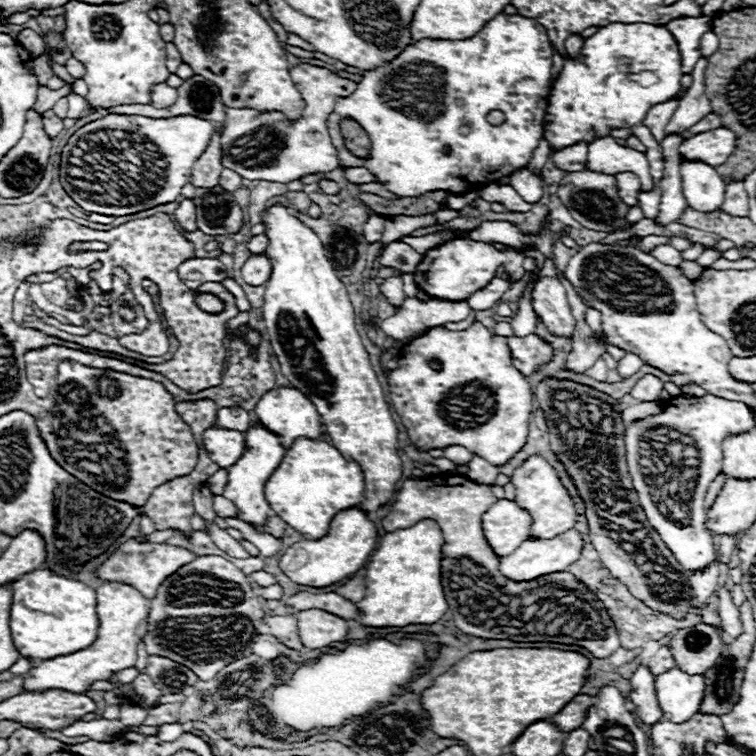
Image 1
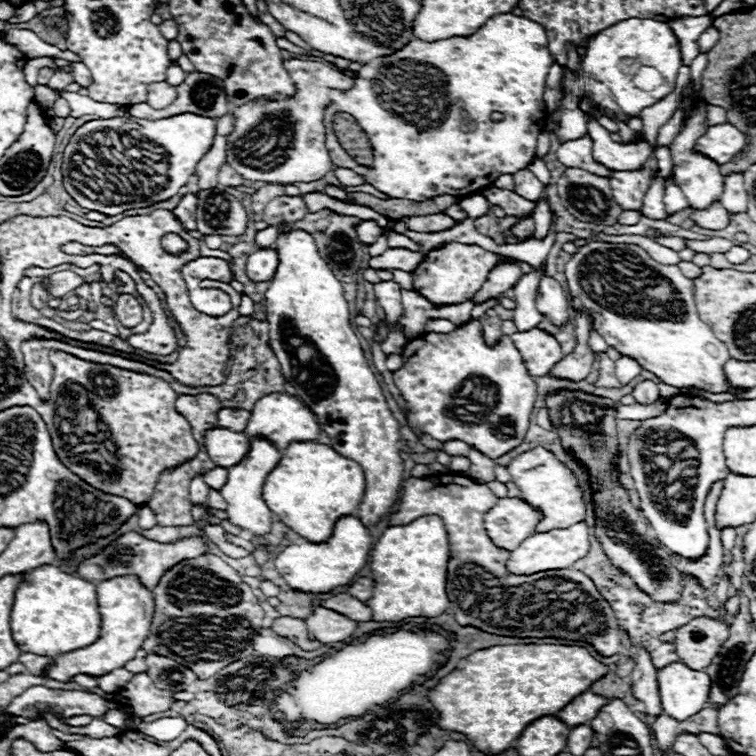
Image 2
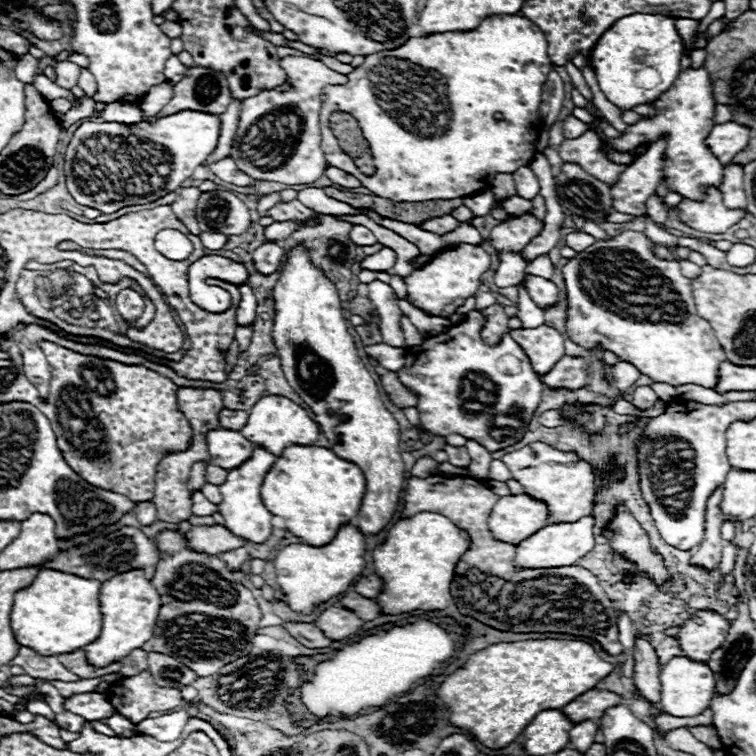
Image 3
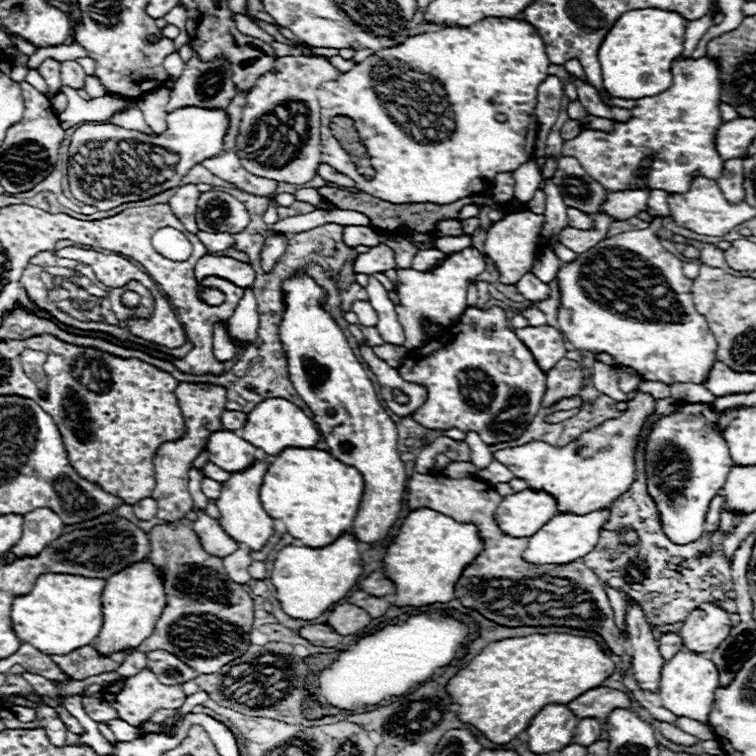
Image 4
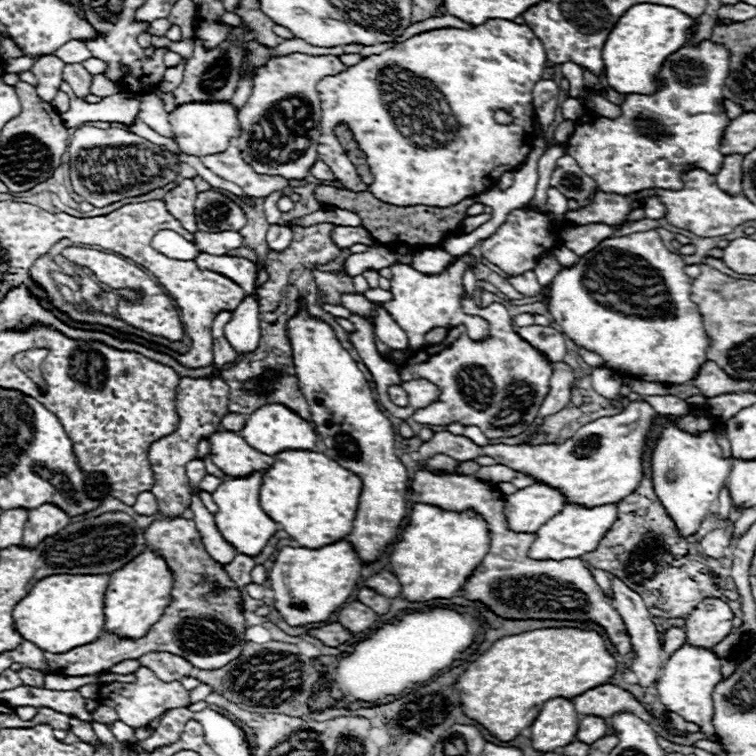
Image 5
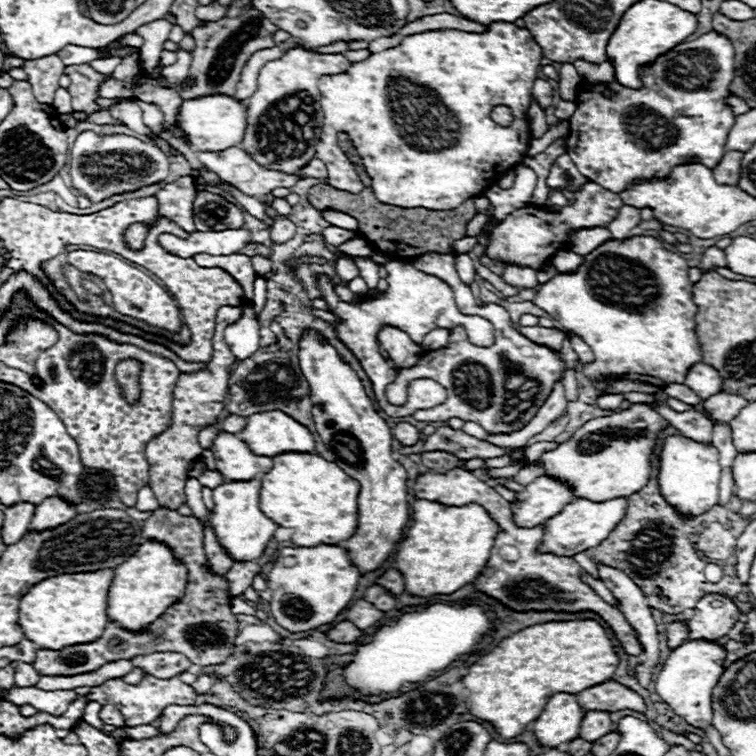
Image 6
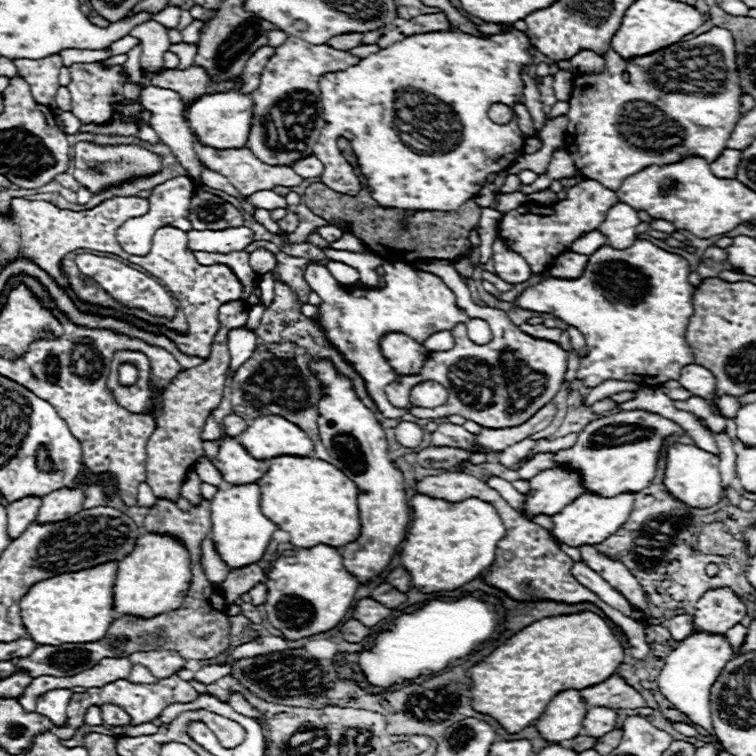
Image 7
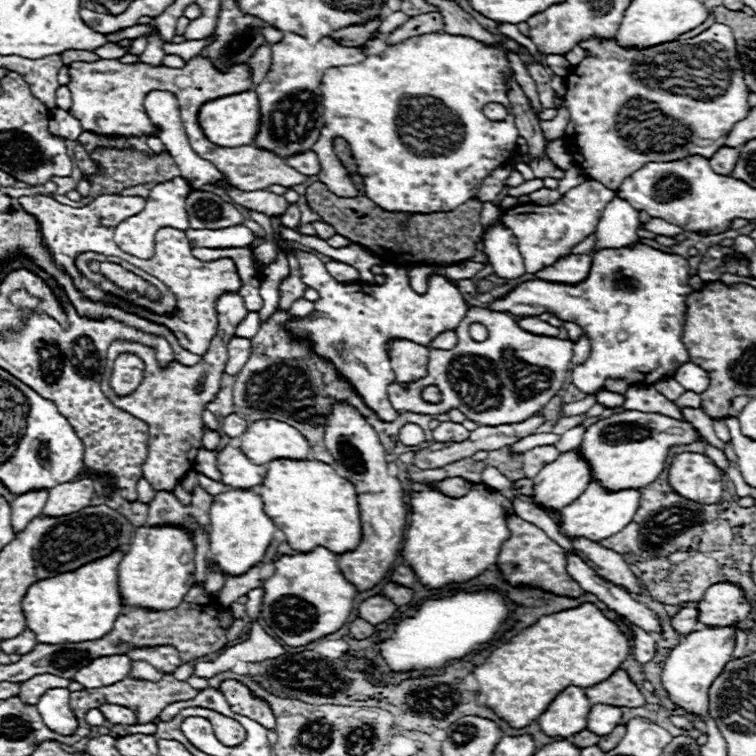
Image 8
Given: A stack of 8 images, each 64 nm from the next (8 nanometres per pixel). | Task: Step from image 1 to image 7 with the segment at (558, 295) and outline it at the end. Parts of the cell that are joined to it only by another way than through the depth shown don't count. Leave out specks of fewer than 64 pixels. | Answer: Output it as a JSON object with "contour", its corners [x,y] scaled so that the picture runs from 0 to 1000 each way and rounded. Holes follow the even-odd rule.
{"contour":[[[661,315],[653,317],[651,331],[653,331],[656,362],[664,370],[669,370],[675,376],[690,376],[704,365],[701,352],[685,336],[677,336],[675,331],[669,331],[669,325],[667,325],[667,320]]]}

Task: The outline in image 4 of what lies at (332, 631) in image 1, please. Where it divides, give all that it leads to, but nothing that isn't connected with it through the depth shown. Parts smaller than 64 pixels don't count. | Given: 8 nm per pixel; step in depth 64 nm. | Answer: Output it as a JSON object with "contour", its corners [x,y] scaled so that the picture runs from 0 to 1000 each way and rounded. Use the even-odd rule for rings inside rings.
{"contour":[[[447,799],[442,807],[434,810],[434,817],[429,825],[442,831],[450,841],[460,841],[479,833],[487,823],[489,823],[487,812],[481,812],[481,807],[476,807],[474,802]]]}

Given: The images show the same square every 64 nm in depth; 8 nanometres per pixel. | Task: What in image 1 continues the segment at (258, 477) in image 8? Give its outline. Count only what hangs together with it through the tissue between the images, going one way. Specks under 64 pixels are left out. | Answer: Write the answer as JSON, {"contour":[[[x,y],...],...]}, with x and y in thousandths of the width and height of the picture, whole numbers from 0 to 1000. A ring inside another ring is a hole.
{"contour":[[[275,566],[270,574],[270,593],[275,595],[278,606],[291,616],[307,616],[323,598],[323,574],[315,569],[299,566]]]}

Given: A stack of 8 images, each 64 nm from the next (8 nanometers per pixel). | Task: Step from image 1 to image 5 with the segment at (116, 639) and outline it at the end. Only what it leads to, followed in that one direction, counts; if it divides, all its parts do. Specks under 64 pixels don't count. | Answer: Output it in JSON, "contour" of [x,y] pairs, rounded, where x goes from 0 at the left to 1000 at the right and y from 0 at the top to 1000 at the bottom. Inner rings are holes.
{"contour":[[[193,725],[190,733],[185,733],[185,738],[169,743],[169,749],[161,749],[146,762],[143,780],[138,786],[138,815],[140,815],[138,836],[172,847],[193,841],[198,828],[212,820],[217,804],[225,799],[228,794],[225,780],[228,780],[228,762],[220,743],[204,735],[198,725]]]}

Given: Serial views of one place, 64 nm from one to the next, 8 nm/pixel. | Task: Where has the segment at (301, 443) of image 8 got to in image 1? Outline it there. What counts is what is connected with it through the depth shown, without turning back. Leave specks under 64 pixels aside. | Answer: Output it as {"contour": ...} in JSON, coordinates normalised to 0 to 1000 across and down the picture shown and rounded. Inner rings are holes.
{"contour":[[[365,511],[362,516],[352,519],[347,529],[336,540],[339,556],[344,556],[354,569],[370,574],[376,579],[376,590],[381,593],[381,585],[389,585],[392,579],[421,579],[426,574],[426,553],[418,542],[418,537],[402,524],[397,516],[384,513],[384,511]]]}

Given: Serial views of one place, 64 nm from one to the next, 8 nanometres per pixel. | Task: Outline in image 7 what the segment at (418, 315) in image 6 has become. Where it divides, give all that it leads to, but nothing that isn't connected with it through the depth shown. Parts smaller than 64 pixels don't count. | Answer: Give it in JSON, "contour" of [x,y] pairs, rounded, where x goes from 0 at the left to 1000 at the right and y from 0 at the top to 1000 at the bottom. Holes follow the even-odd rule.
{"contour":[[[509,347],[505,351],[509,362],[507,365],[511,378],[508,381],[447,381],[447,373],[439,368],[439,362],[421,352],[410,349],[405,354],[405,373],[413,378],[418,389],[426,392],[423,421],[418,421],[426,434],[431,437],[431,444],[437,452],[455,468],[455,474],[476,492],[476,497],[484,505],[487,521],[497,532],[500,542],[511,553],[529,553],[540,542],[524,540],[513,532],[508,513],[511,508],[521,505],[524,493],[512,480],[504,459],[500,458],[503,447],[516,439],[526,437],[540,444],[545,444],[550,452],[561,452],[569,442],[582,437],[598,437],[603,429],[619,431],[619,444],[630,455],[646,455],[651,450],[651,439],[646,429],[638,422],[619,421],[606,405],[601,386],[593,384],[593,378],[574,362],[548,357],[542,349],[534,347]],[[574,504],[556,507],[545,515],[542,532],[562,540],[585,536],[590,532],[590,513]]]}

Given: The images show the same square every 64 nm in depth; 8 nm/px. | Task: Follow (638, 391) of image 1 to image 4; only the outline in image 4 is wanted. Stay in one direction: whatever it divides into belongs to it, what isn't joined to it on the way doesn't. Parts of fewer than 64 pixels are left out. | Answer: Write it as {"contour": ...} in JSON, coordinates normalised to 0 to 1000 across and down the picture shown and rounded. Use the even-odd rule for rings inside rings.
{"contour":[[[841,519],[831,532],[831,542],[823,553],[802,556],[794,566],[772,571],[762,585],[746,593],[728,590],[722,585],[701,585],[683,593],[659,595],[653,606],[675,619],[683,632],[690,632],[704,648],[733,656],[738,677],[778,680],[804,669],[815,653],[823,653],[839,638],[839,590],[841,579],[854,558],[854,550],[865,545],[865,526],[854,519]]]}

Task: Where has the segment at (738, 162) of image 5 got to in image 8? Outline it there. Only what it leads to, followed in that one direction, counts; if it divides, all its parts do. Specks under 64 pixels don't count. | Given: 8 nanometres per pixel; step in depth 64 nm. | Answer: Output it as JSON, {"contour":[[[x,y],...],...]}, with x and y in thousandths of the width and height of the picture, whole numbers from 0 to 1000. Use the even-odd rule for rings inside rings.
{"contour":[[[958,193],[939,209],[939,220],[942,220],[942,225],[947,225],[947,230],[968,230],[968,225],[976,214],[976,206],[979,206],[976,196]]]}

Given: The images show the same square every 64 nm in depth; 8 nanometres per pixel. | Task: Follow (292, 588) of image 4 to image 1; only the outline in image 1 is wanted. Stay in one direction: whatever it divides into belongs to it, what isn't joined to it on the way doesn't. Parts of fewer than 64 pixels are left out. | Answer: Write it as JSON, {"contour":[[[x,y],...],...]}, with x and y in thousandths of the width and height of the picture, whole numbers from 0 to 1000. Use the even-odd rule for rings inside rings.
{"contour":[[[466,669],[444,680],[444,685],[439,685],[431,709],[421,714],[399,714],[384,722],[370,738],[370,754],[392,772],[437,775],[442,770],[455,767],[460,759],[468,759],[471,754],[476,754],[487,743],[489,733],[495,730],[497,717],[500,717],[497,693],[479,672]]]}

